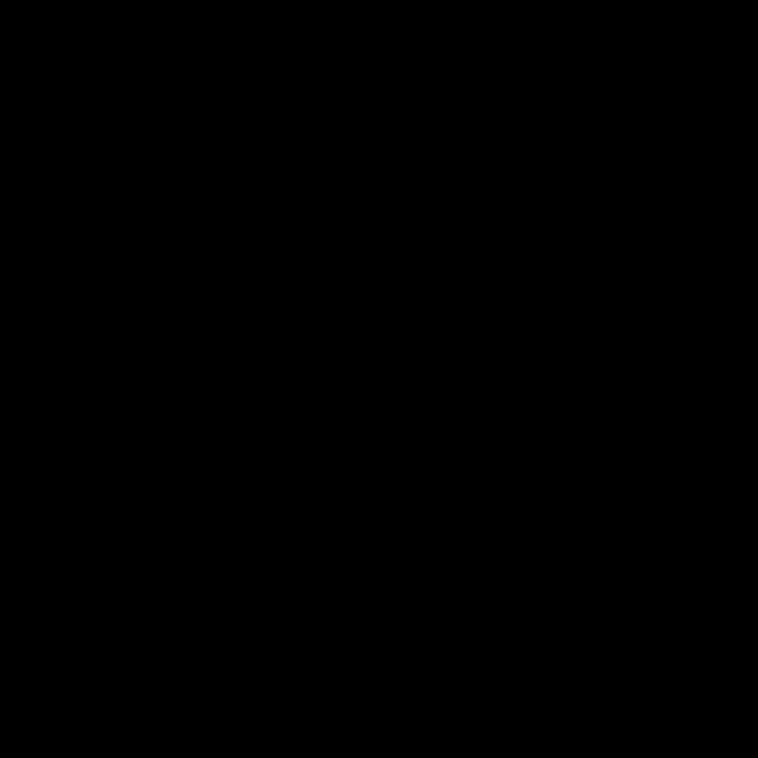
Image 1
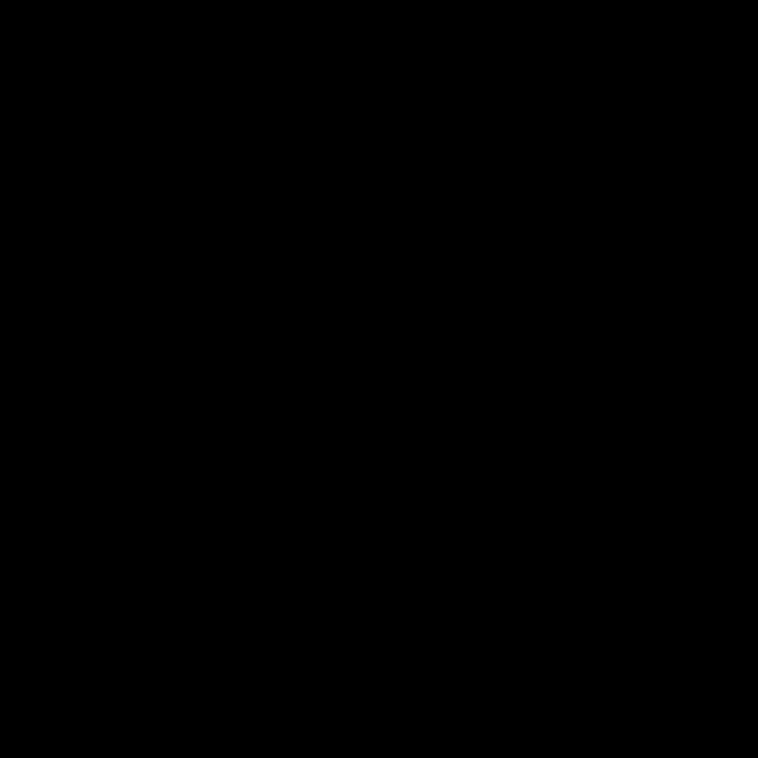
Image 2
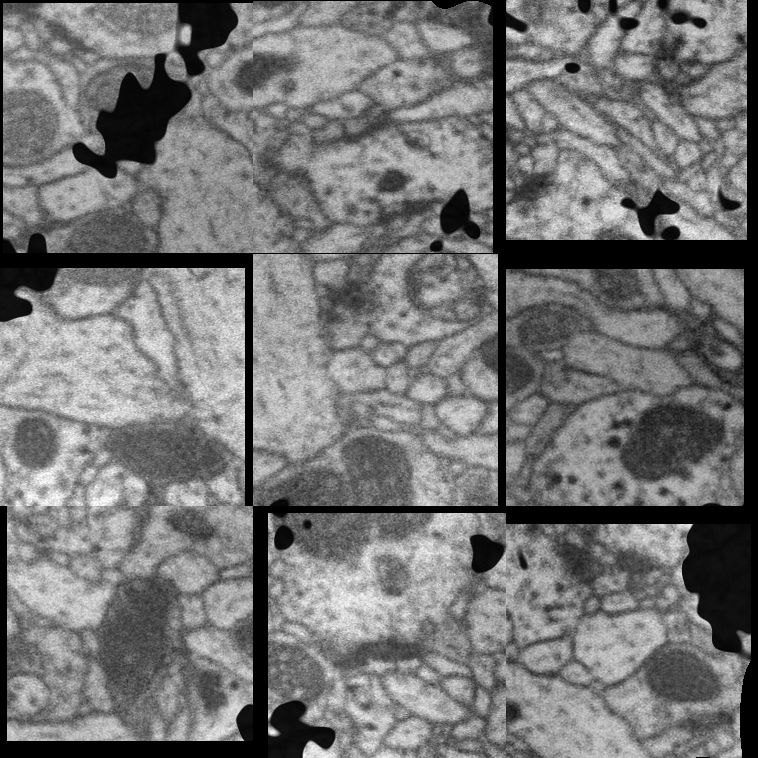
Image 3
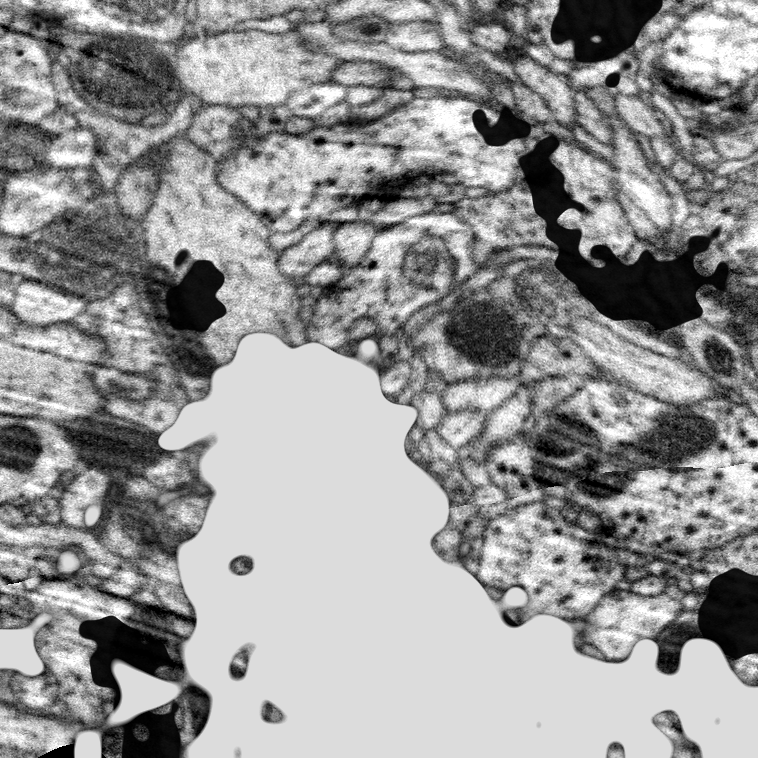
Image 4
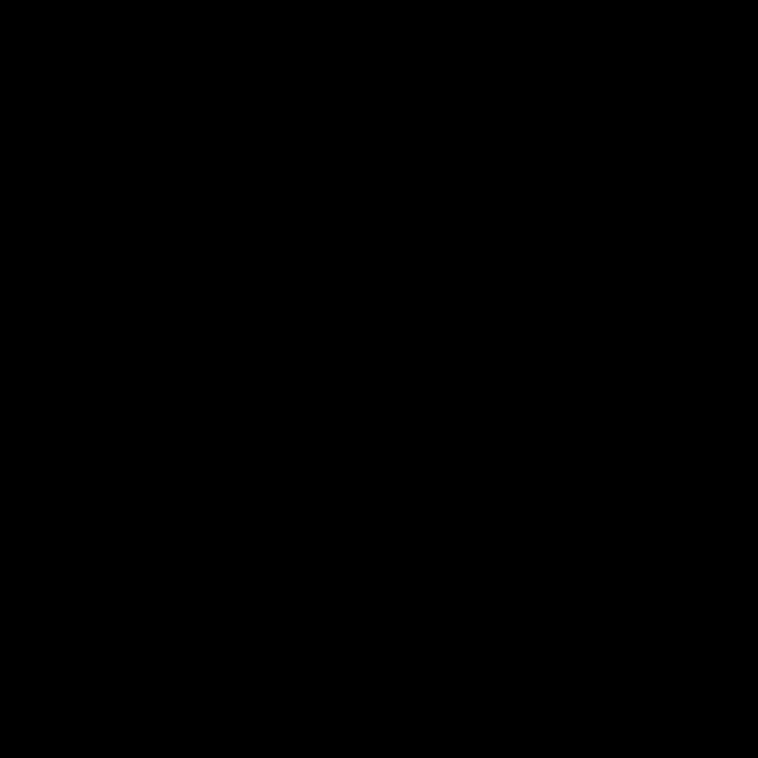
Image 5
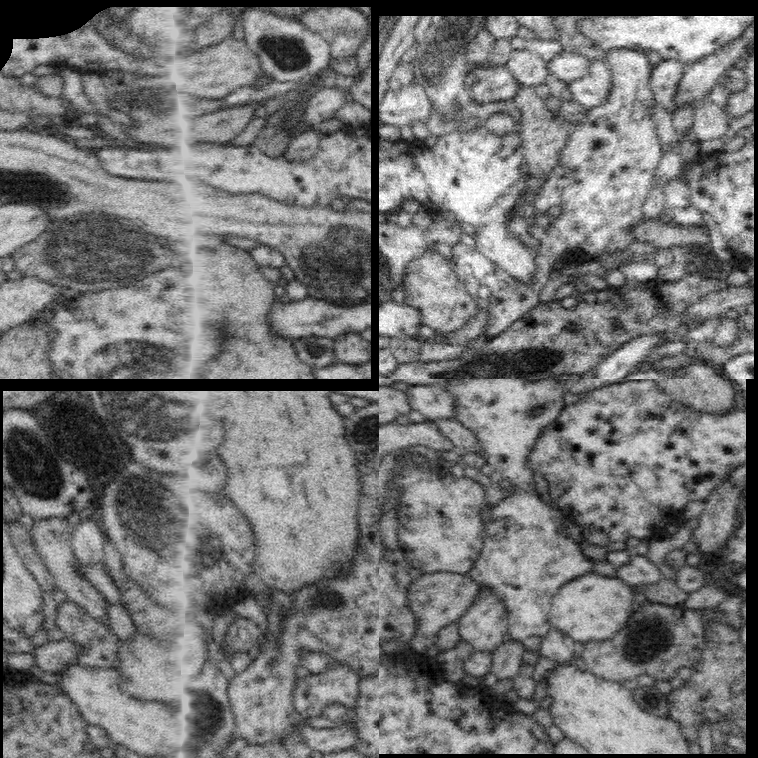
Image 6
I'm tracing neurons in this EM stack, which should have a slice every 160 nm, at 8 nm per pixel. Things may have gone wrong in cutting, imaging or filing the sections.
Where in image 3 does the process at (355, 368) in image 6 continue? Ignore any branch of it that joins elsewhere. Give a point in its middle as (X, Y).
(425, 388)

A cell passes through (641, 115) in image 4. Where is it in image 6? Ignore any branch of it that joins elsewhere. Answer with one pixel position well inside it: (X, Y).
(590, 91)

